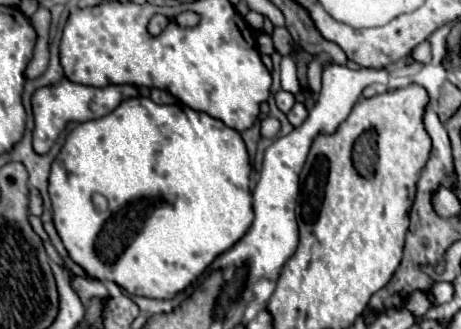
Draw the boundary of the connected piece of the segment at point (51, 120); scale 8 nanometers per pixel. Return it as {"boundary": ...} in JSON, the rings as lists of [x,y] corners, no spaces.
{"boundary":[[[62,78],[56,84],[42,86],[32,96],[32,112],[34,112],[34,132],[32,132],[32,148],[36,154],[46,154],[52,144],[56,142],[58,134],[64,130],[68,122],[88,122],[94,118],[102,118],[110,114],[122,100],[138,96],[136,86],[108,86],[108,88],[92,88],[84,84],[70,82],[68,78]]]}

